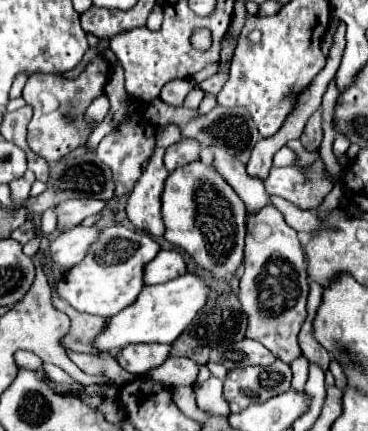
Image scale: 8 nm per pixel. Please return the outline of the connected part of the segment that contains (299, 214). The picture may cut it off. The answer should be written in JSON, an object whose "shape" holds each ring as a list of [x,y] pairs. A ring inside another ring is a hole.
{"shape":[[[270,196],[271,203],[284,215],[285,221],[295,229],[302,243],[307,243],[308,233],[315,233],[324,227],[316,217],[315,210],[302,210],[278,196]]]}

